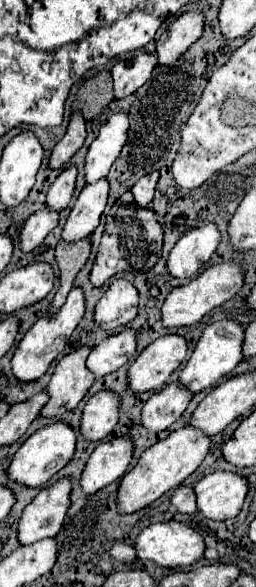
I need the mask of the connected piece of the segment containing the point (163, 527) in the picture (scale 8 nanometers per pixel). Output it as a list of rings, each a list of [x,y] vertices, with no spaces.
[[[170,520],[144,528],[134,548],[140,560],[152,560],[170,570],[186,570],[204,556],[206,544],[196,530]]]

